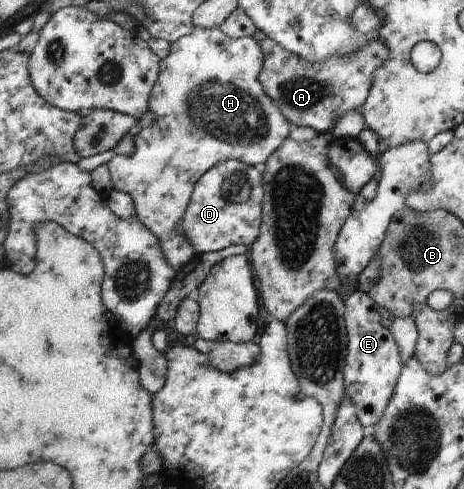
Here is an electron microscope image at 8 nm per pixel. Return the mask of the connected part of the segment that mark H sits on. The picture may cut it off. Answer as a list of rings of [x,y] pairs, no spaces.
[[[194,25],[193,33],[188,36],[180,37],[177,41],[170,43],[169,54],[165,58],[160,59],[159,75],[148,99],[148,111],[153,113],[153,123],[145,127],[145,129],[141,129],[139,134],[134,137],[135,145],[130,155],[114,155],[108,162],[113,190],[126,193],[133,199],[137,219],[157,237],[157,241],[159,241],[159,245],[161,245],[161,251],[163,251],[163,255],[165,255],[165,261],[169,263],[169,267],[175,272],[178,272],[181,267],[187,265],[196,254],[195,251],[193,251],[193,247],[189,245],[189,241],[183,237],[183,233],[179,233],[179,225],[181,225],[183,216],[191,201],[191,194],[193,193],[195,183],[199,181],[199,177],[201,177],[203,173],[207,173],[214,165],[227,159],[237,159],[250,166],[254,166],[258,163],[265,163],[269,157],[273,155],[273,151],[277,151],[277,149],[281,147],[281,143],[283,143],[287,137],[290,137],[294,131],[297,131],[299,137],[305,140],[316,133],[315,129],[311,129],[311,127],[299,127],[297,129],[293,123],[289,123],[289,121],[283,117],[283,113],[275,107],[275,103],[267,97],[267,93],[265,93],[263,87],[261,87],[259,74],[262,69],[263,52],[259,44],[252,37],[232,38],[231,36],[225,35],[218,27],[203,29],[202,27]]]

